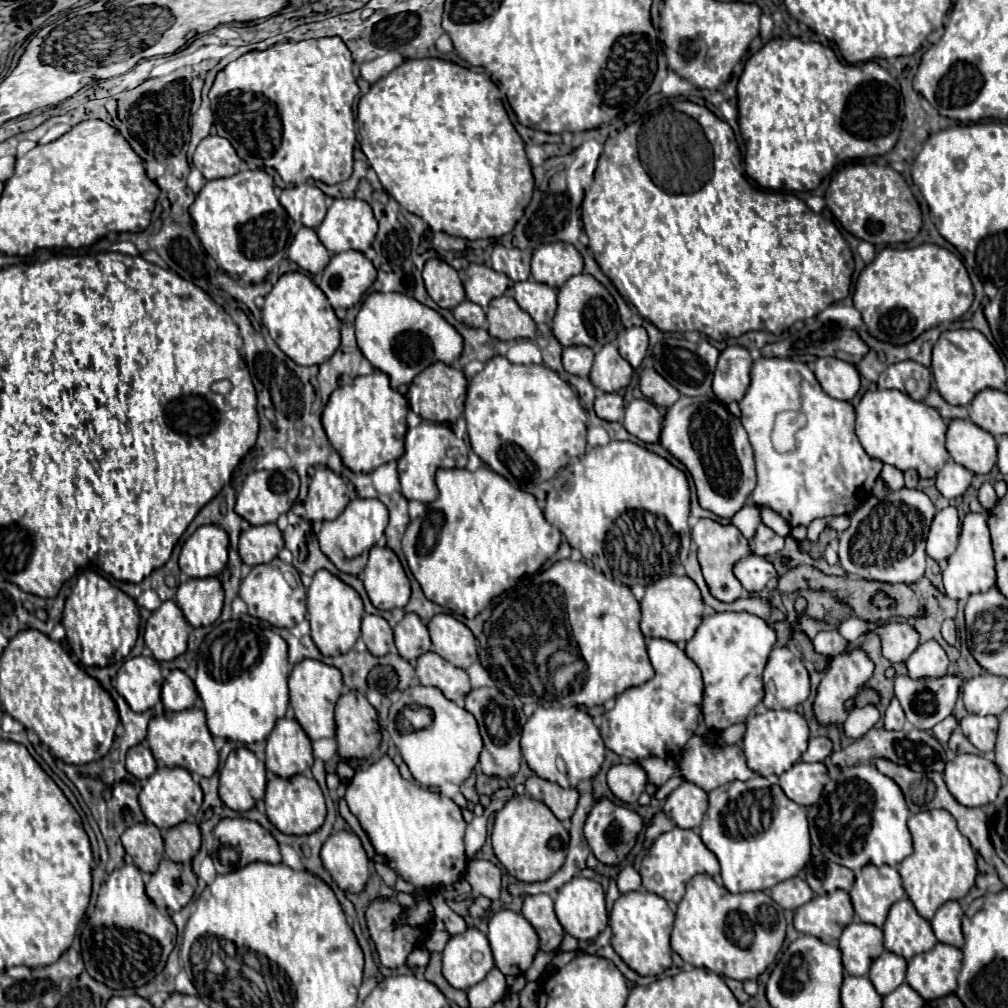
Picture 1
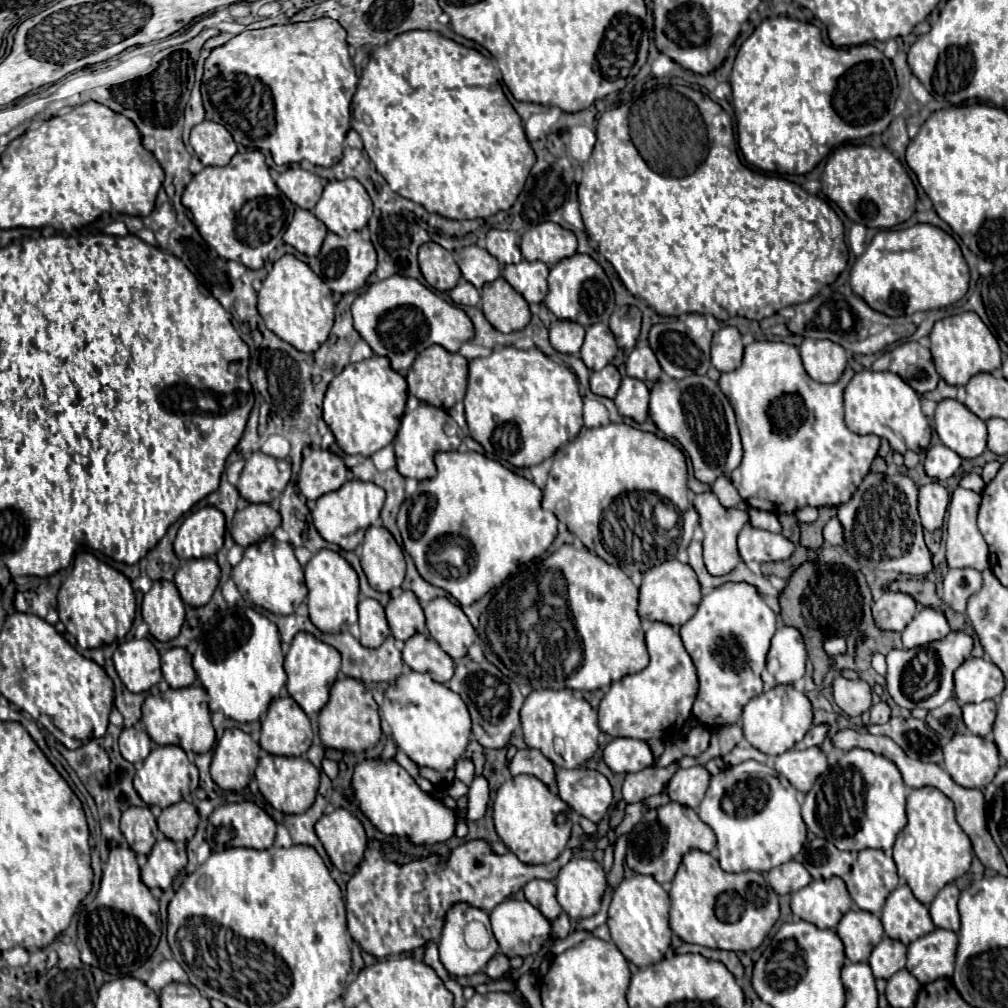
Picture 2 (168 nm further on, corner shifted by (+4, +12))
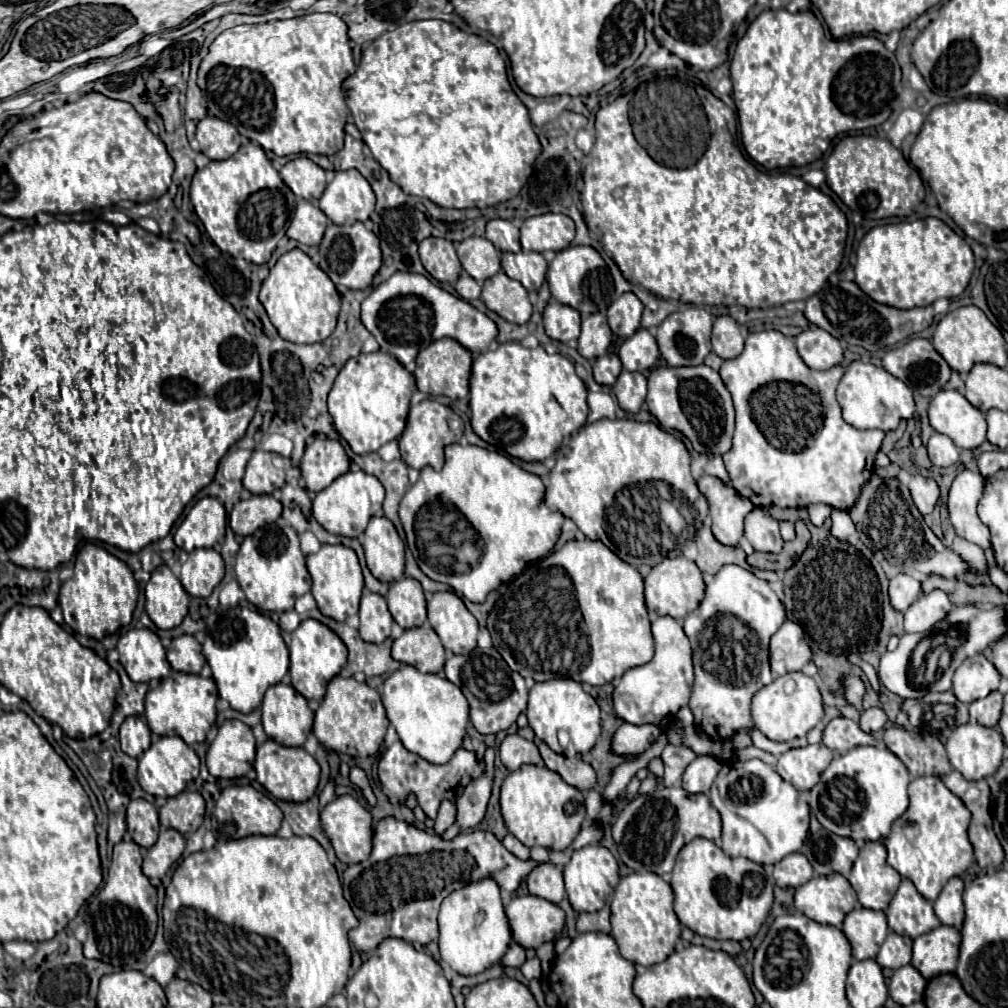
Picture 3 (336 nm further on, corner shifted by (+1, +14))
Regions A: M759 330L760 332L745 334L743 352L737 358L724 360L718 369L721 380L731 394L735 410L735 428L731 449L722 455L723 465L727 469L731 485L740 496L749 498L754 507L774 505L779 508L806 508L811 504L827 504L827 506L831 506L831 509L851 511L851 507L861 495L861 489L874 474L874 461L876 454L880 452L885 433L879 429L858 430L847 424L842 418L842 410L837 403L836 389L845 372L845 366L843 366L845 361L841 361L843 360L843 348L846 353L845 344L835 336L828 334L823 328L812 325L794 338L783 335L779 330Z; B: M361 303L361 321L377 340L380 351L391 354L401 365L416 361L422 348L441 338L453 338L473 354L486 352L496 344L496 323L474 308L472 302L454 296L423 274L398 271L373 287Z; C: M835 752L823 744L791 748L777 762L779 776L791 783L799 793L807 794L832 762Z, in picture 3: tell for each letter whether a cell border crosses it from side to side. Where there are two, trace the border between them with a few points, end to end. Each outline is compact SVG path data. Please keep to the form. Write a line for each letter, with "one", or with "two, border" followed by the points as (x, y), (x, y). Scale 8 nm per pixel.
A: two, border (794, 338), (798, 355), (812, 369), (826, 369), (833, 365), (842, 364)
B: one
C: one

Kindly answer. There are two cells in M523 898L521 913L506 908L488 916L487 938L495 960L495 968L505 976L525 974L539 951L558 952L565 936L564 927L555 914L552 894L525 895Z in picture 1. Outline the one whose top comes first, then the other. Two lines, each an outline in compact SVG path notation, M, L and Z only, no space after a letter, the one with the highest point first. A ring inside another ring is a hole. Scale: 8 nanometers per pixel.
M549 893L523 896L522 915L534 926L543 952L559 951L565 930L555 914L554 896Z
M503 909L488 916L487 938L495 960L495 968L505 976L525 974L541 951L539 936L532 924L522 915L511 909Z

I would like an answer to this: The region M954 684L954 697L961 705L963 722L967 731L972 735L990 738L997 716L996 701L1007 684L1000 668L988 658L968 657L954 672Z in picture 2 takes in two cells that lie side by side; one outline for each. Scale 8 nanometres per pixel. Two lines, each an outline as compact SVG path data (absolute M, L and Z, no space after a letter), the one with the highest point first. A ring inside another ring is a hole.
M968 657L954 672L954 697L960 705L997 701L1005 690L1004 675L988 658Z
M984 700L980 703L966 703L961 705L963 722L969 733L976 736L990 738L997 716L997 703Z

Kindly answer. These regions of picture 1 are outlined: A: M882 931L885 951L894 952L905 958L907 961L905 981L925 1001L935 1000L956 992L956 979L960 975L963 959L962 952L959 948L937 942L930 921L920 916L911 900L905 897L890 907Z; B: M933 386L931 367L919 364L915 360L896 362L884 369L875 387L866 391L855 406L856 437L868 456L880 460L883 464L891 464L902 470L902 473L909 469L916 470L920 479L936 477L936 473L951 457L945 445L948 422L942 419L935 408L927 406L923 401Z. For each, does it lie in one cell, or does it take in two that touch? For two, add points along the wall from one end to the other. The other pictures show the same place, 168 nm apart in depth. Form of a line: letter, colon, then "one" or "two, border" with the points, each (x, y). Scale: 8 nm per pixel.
A: two, border (937, 943), (927, 951), (917, 953), (907, 961)
B: two, border (875, 387), (899, 389), (915, 400), (922, 401)

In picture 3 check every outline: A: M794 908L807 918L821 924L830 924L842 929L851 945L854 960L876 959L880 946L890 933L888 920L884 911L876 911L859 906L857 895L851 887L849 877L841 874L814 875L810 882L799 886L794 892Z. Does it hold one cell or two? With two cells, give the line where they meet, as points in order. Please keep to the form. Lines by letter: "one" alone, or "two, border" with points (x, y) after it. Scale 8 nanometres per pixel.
A: two, border (858, 906), (843, 919), (842, 928)

